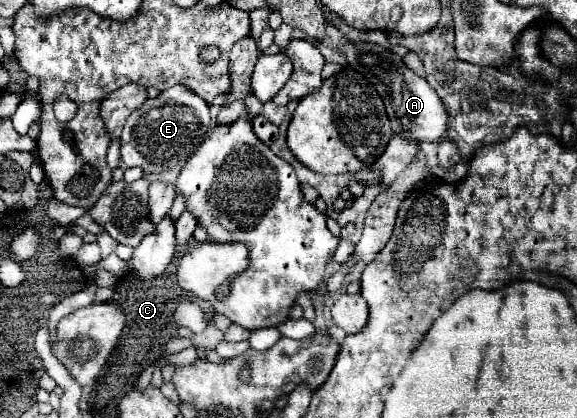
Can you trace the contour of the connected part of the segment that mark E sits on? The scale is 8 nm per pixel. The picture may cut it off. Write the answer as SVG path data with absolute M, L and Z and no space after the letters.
M175 85L171 89L165 89L159 97L147 99L145 105L137 111L133 111L125 123L123 135L121 135L121 161L125 167L141 167L145 173L161 173L165 169L175 167L179 161L185 161L195 153L195 149L205 141L209 133L209 105L191 93L183 85Z

